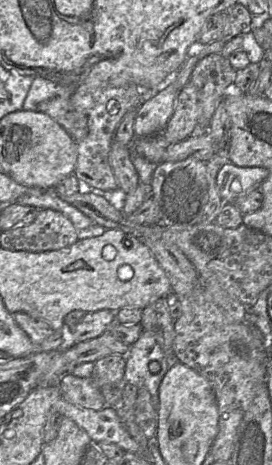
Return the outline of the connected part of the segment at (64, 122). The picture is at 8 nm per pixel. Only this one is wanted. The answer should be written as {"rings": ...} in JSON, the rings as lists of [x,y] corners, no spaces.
{"rings":[[[55,97],[40,103],[37,110],[54,119],[77,143],[88,135],[86,116],[76,111],[69,99]]]}

